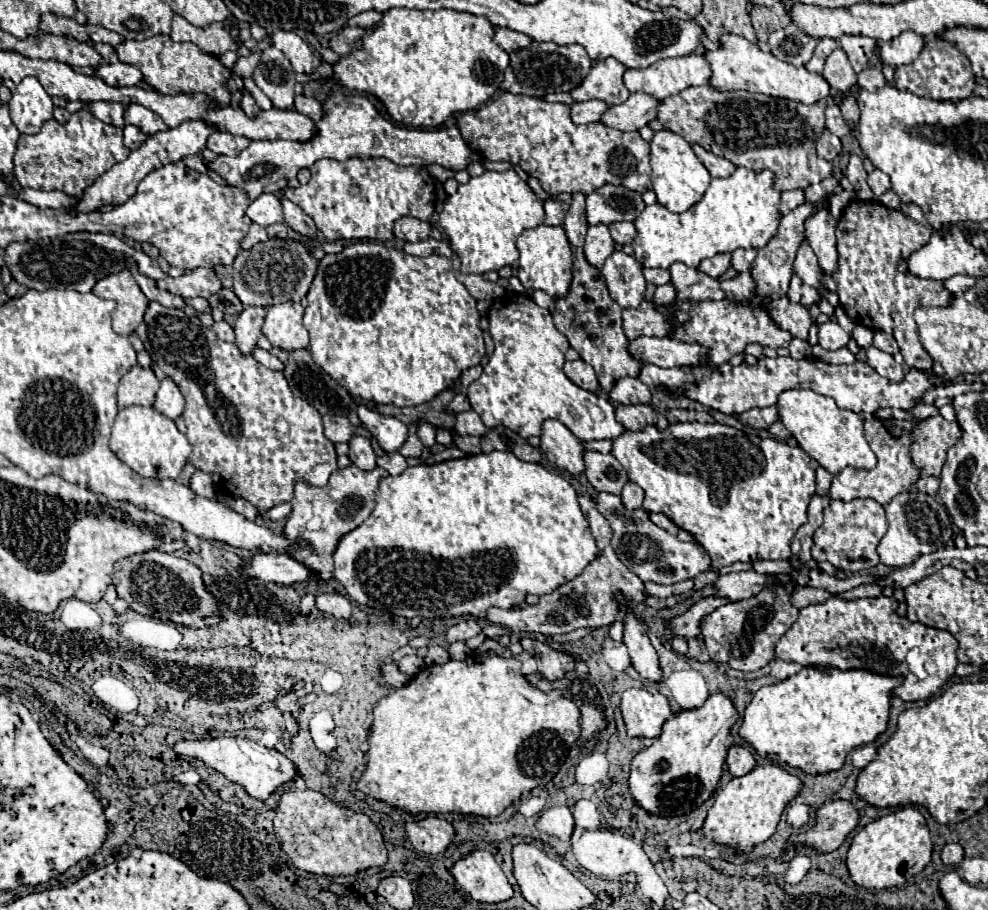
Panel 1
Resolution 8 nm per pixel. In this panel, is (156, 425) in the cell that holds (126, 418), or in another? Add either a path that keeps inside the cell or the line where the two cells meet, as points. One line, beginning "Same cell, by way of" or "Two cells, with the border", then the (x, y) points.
Same cell, by way of (141, 418)

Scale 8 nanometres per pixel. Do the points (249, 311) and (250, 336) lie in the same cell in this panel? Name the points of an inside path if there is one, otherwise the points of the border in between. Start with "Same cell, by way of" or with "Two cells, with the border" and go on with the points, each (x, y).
Same cell, by way of (247, 337)

